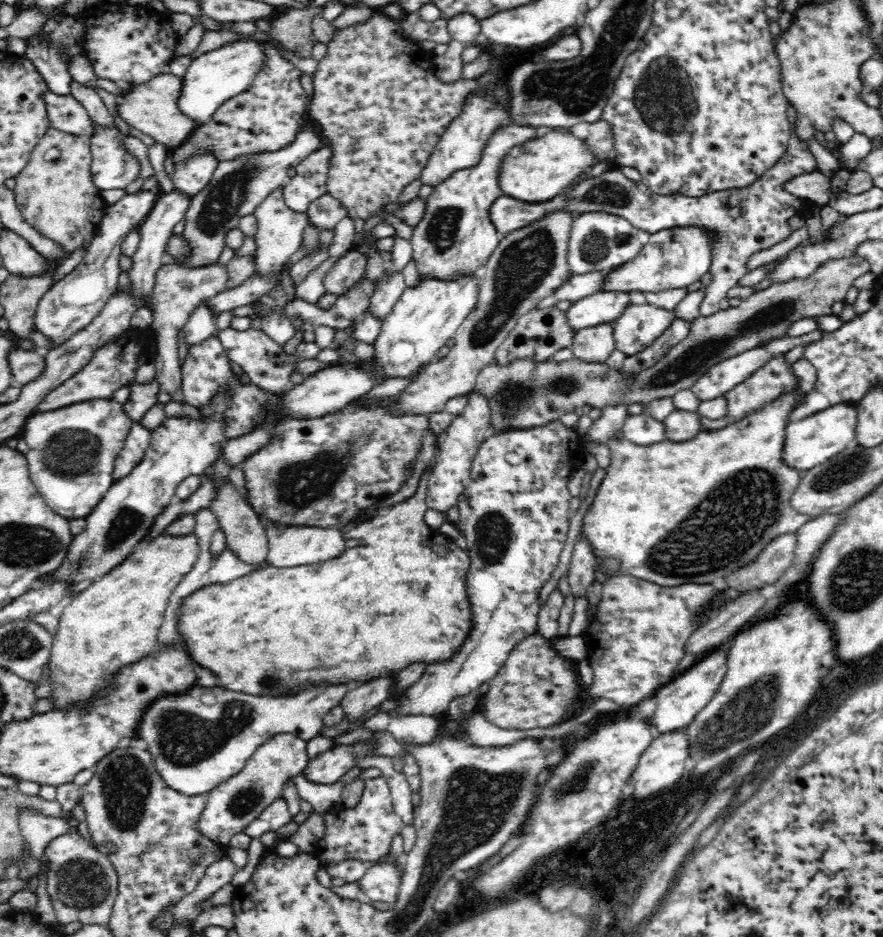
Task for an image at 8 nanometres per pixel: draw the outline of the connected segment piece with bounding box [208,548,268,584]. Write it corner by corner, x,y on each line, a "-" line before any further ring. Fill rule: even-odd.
228,548
212,560
208,580
211,582
210,584
226,584
226,582
246,576
250,571
260,569
259,567
267,566
267,561
261,565
246,564

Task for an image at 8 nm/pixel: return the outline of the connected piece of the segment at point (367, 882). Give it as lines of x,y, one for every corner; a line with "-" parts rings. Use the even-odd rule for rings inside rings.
388,862
369,866
364,876
359,880
363,898
372,902
396,902
402,882
403,864

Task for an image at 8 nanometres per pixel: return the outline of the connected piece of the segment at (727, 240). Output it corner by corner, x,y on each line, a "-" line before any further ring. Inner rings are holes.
790,106
788,116
792,136
786,152
750,186
721,190
698,198
680,194
660,195
653,193
643,182
635,183
626,178
626,175
618,169
607,171
602,168
595,176
581,180
546,202
526,202
504,195
490,207
490,218
498,232
509,233
558,211
566,211
572,216
598,211
618,215
650,235
658,233
659,230
678,226
701,226
705,230
715,230
718,239
714,242
712,250
714,253
710,266
712,283
707,286
706,298
700,310
702,317
711,316
720,312
720,302
727,298
726,292
734,288
738,280
747,274
746,264
750,256
790,236
788,219
791,216
803,216
808,210
816,208
812,202
805,202
782,189
782,184
786,184
788,180
800,174
814,172
817,167
810,149
794,135
794,118
796,118
794,107

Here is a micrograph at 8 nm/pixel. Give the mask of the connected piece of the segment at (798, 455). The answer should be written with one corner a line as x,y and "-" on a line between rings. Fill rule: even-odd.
840,403
786,425
784,462
801,472
821,465
855,441
858,411
854,403

